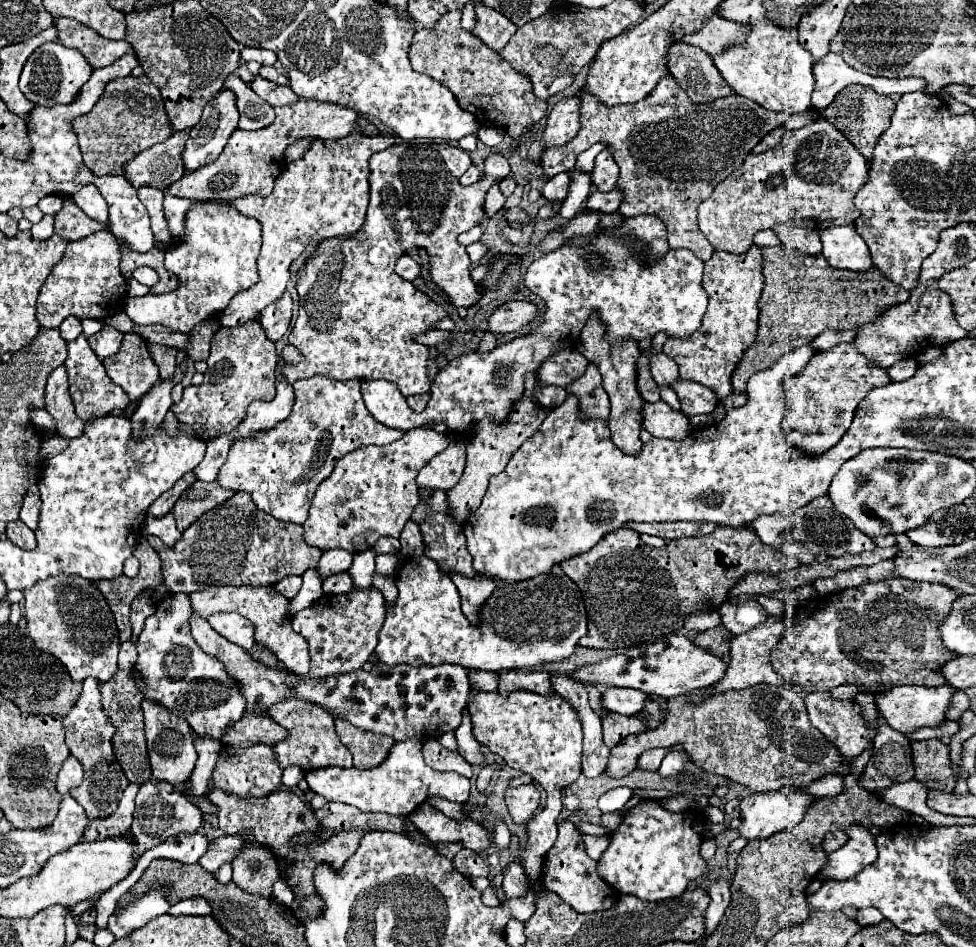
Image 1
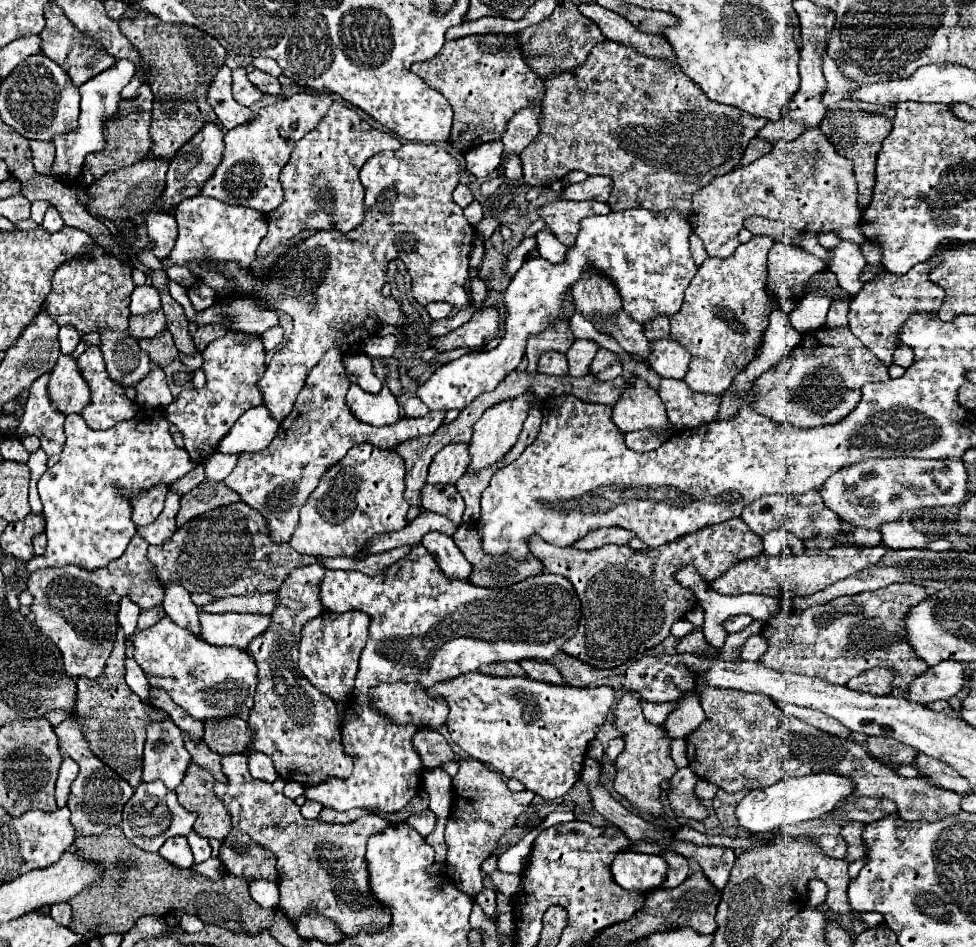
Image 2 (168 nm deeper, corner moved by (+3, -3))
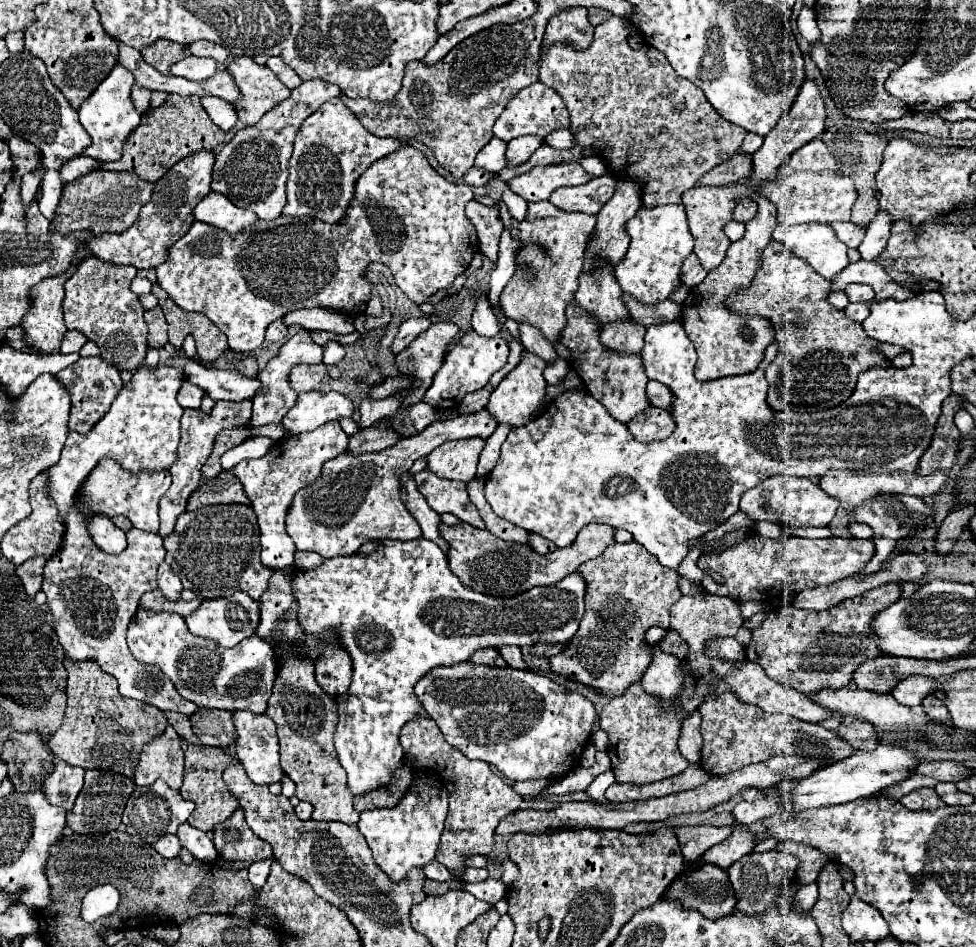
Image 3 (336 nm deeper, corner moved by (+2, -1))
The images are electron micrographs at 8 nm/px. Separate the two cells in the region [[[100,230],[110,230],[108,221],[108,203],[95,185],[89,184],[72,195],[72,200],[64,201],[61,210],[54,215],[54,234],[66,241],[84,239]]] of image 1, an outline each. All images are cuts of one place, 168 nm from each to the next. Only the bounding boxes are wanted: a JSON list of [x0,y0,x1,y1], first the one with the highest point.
[[72,185,108,224],[54,200,110,241]]

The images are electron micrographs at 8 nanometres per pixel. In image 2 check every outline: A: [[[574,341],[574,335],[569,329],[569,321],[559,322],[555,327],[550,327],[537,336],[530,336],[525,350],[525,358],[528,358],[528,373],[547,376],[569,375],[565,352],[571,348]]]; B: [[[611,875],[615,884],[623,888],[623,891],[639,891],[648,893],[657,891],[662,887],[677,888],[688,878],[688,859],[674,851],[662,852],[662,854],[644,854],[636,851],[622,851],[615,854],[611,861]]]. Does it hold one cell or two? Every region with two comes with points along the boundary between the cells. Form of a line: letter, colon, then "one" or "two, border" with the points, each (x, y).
A: two, border (564, 353), (553, 349), (544, 351), (538, 357), (538, 372)
B: two, border (661, 854), (668, 864), (668, 873), (665, 876), (664, 885)

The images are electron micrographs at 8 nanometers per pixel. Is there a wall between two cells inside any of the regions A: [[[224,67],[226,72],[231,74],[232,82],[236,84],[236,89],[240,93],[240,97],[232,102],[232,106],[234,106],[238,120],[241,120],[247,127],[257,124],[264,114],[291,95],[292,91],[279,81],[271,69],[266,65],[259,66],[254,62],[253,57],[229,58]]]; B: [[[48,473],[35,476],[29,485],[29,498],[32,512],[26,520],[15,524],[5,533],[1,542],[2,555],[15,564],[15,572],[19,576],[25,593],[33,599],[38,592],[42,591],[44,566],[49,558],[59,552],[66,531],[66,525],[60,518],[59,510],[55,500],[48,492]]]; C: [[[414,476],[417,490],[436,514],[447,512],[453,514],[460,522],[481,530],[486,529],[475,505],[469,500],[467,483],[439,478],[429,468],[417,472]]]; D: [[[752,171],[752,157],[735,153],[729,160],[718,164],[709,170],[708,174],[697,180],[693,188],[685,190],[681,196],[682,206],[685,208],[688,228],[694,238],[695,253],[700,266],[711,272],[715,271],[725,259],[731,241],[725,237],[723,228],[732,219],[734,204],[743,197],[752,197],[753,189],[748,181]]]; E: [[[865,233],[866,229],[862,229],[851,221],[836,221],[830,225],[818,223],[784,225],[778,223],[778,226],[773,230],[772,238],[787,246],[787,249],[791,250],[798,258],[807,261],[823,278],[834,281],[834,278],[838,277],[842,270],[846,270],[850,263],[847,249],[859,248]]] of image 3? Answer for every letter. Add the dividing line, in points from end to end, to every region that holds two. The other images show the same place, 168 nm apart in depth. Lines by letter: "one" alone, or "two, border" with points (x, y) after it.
A: one
B: two, border (47, 559), (41, 554), (31, 557), (15, 567)
C: one
D: two, border (747, 179), (744, 178), (723, 185), (695, 185)
E: two, border (830, 224), (834, 233), (848, 247)

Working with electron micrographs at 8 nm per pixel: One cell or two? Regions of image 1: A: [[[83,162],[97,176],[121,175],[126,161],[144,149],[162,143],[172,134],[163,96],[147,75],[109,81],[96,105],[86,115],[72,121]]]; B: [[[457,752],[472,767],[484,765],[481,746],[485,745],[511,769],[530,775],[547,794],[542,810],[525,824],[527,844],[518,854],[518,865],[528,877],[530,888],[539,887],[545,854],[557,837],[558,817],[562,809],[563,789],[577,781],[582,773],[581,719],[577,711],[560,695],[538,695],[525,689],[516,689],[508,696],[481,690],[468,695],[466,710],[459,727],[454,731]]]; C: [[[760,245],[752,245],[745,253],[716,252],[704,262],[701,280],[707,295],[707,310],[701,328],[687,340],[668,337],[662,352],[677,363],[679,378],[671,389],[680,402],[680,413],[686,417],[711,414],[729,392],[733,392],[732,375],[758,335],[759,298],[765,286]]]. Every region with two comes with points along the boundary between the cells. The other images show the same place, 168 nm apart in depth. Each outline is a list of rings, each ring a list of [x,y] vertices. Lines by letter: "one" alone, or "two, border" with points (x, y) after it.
A: one
B: two, border (466, 710), (470, 718), (471, 732), (481, 745)
C: two, border (680, 379), (699, 382), (707, 386), (718, 399)

